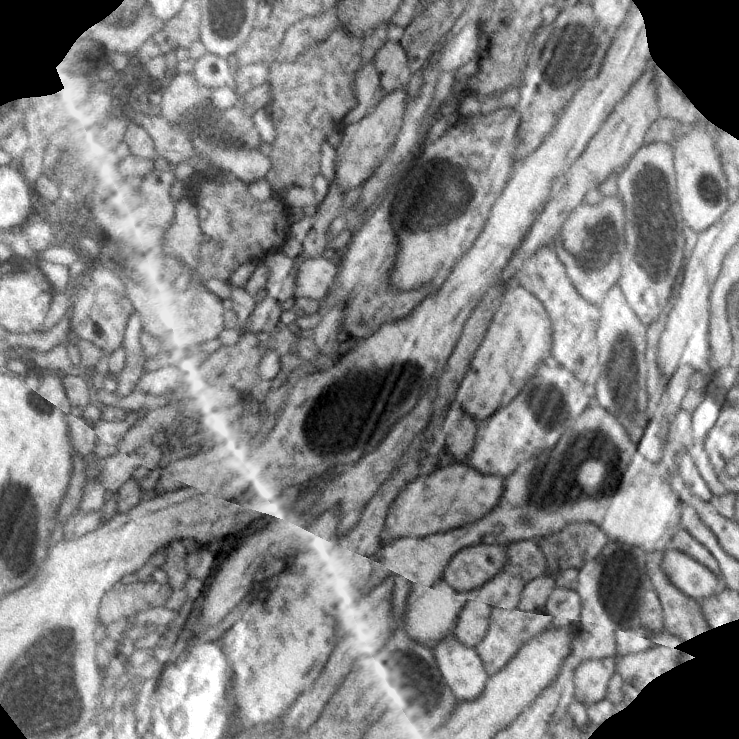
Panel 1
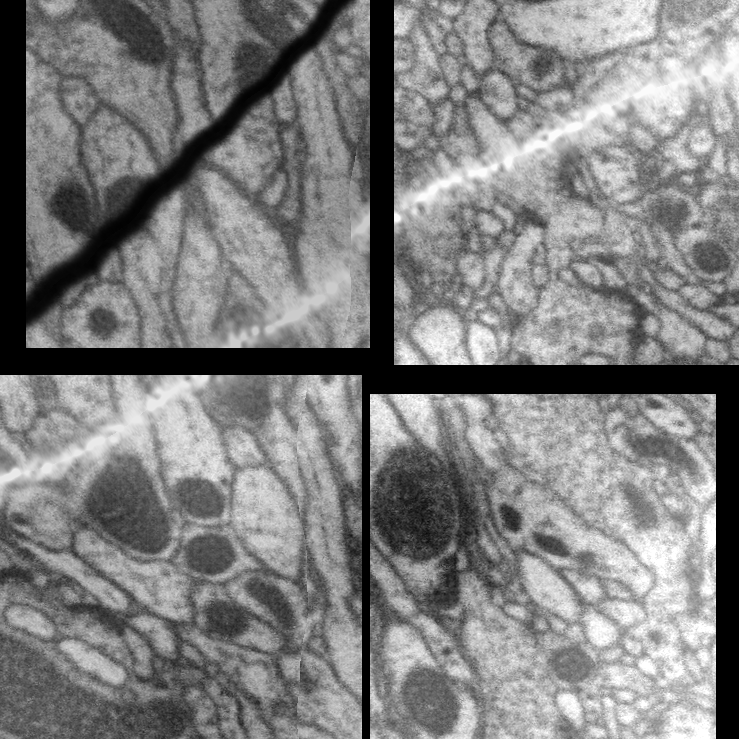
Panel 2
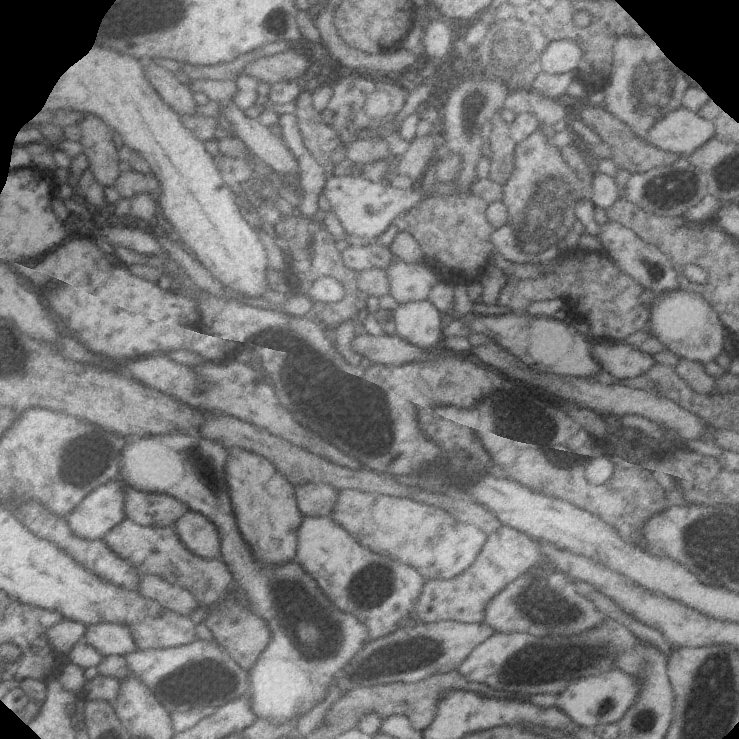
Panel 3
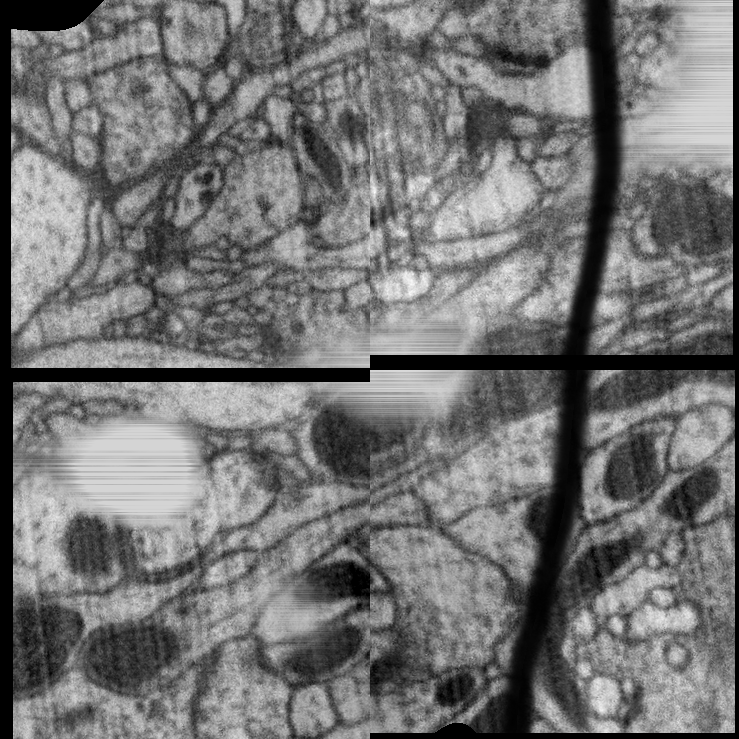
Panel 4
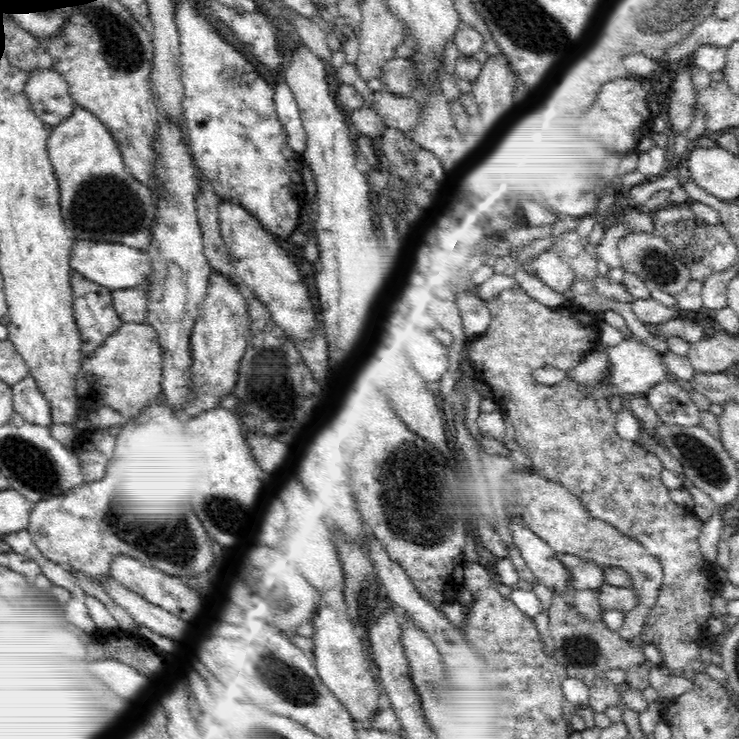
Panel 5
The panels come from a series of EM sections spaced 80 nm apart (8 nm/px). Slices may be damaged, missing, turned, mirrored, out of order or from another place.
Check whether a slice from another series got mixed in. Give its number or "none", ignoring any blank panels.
none

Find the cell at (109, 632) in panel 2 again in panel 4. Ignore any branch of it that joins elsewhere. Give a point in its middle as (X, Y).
(684, 680)

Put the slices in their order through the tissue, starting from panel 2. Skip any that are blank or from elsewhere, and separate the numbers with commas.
2, 5, 1, 3, 4

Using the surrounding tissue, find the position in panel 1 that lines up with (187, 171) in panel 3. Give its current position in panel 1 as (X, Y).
(176, 516)

